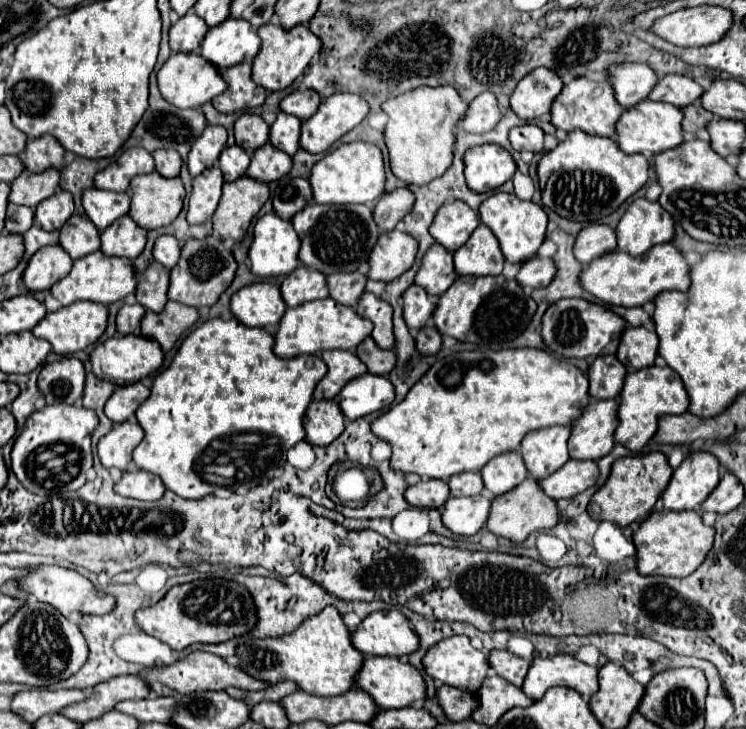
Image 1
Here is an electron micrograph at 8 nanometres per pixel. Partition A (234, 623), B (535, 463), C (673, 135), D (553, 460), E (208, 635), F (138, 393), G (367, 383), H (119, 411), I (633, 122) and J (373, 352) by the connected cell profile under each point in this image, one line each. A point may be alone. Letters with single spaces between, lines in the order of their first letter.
A E
B D
C I
F H
G
J

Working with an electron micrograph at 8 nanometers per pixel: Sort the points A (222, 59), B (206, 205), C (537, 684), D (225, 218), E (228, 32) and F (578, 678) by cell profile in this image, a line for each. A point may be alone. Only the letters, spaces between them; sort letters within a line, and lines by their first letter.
A E
B
C F
D

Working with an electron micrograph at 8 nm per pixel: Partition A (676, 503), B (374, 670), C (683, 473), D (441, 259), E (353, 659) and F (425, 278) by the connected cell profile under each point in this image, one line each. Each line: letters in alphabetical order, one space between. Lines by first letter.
A C
B
D F
E

